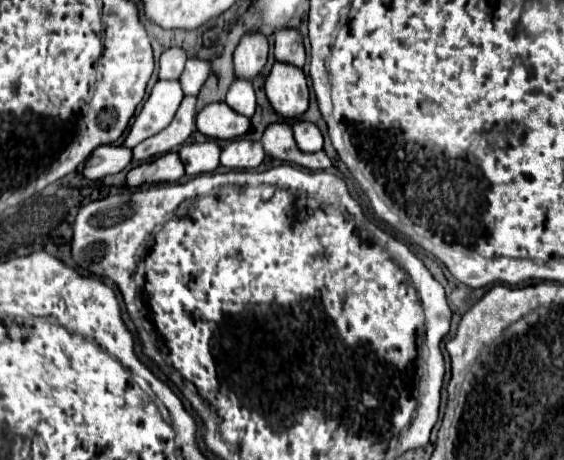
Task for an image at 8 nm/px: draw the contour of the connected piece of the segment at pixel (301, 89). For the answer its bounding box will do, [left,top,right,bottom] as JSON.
[265,63,309,119]

